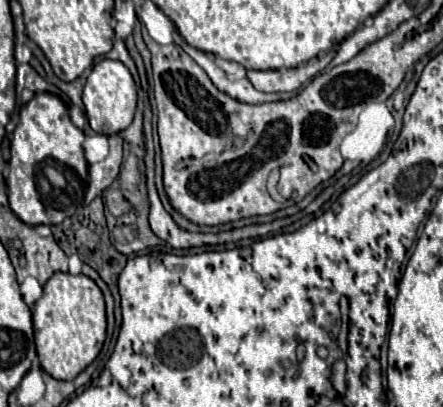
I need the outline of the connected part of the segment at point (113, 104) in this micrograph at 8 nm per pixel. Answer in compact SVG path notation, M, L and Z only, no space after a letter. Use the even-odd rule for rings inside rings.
M109 58L99 60L85 82L83 104L85 104L87 120L95 132L105 136L123 132L131 124L137 106L137 90L129 68L119 60L109 60Z

